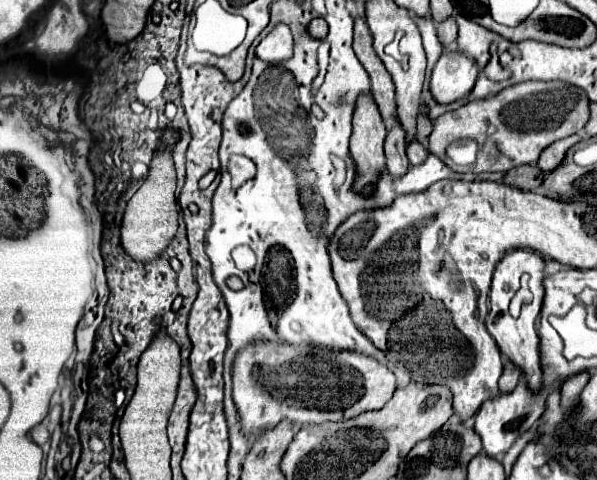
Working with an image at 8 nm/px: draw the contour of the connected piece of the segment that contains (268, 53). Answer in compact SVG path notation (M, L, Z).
M277 24L255 48L255 54L269 62L281 62L293 56L293 38L291 38L291 30L287 24Z

